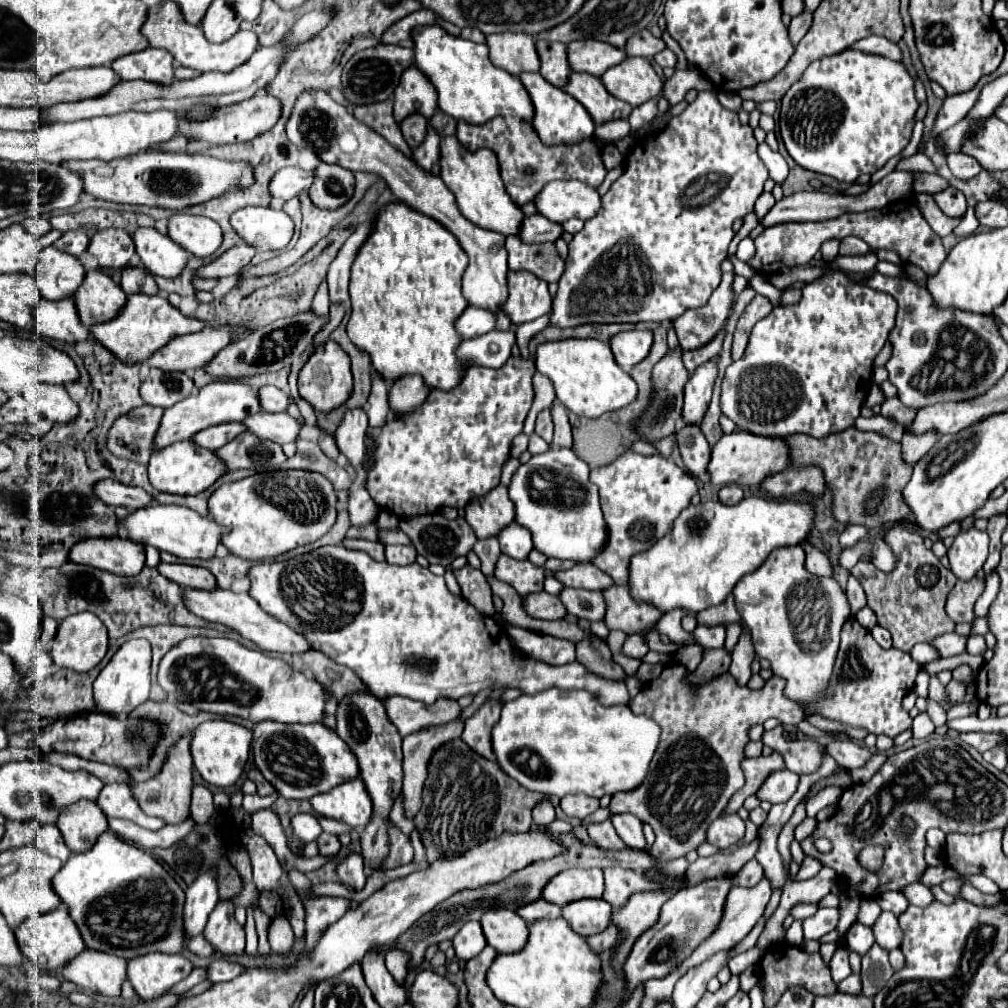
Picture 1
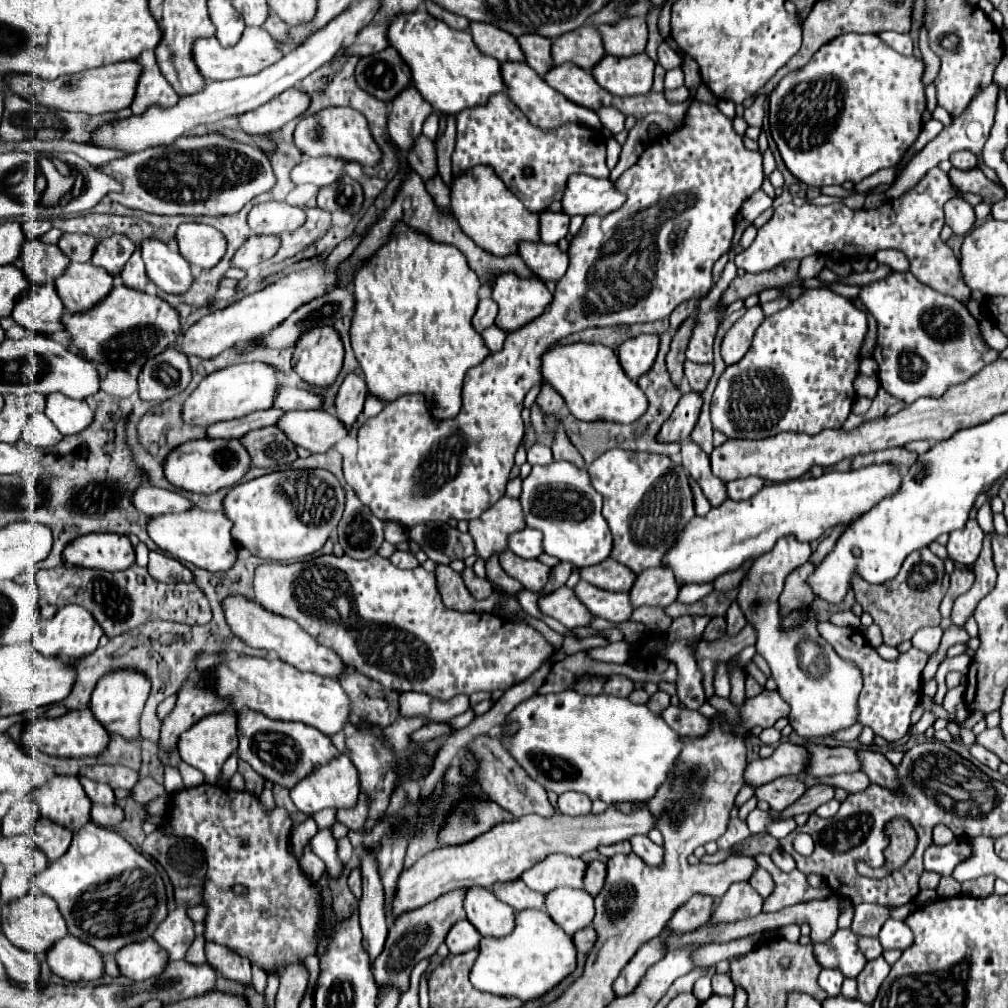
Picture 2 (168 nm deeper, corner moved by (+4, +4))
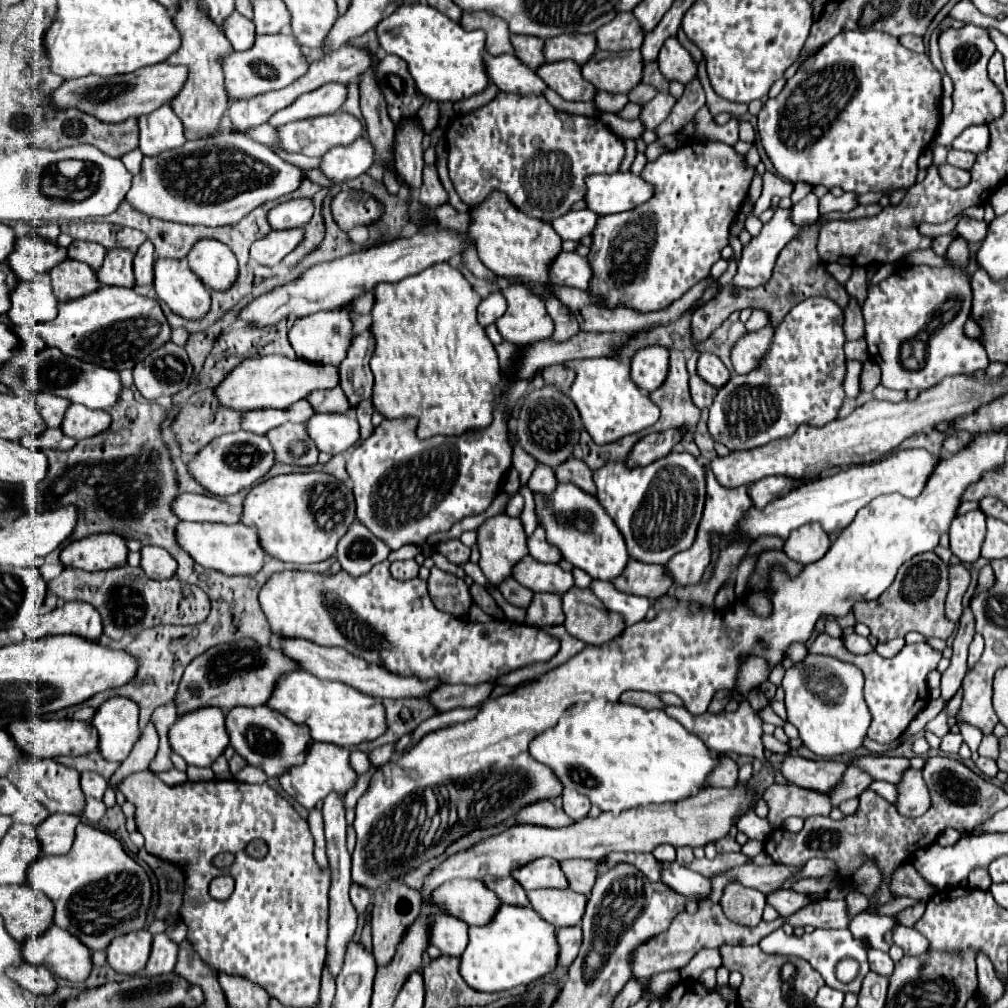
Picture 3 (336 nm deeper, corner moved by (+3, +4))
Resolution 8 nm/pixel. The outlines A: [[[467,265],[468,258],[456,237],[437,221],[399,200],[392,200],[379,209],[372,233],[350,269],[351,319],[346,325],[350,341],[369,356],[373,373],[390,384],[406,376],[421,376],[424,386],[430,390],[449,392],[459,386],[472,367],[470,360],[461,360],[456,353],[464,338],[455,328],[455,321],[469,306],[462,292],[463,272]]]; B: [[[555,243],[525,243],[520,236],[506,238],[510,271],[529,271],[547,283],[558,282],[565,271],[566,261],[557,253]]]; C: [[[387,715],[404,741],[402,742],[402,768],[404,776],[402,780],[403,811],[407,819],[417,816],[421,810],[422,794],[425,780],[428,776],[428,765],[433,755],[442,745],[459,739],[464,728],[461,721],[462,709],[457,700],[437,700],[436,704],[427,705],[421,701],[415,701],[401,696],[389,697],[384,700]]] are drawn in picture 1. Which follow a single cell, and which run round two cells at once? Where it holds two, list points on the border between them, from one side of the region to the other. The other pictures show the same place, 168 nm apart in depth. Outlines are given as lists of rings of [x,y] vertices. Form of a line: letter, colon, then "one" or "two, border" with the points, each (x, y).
A: one
B: one
C: two, border (459, 718), (457, 717), (445, 724), (432, 725), (421, 731), (412, 732), (404, 738)

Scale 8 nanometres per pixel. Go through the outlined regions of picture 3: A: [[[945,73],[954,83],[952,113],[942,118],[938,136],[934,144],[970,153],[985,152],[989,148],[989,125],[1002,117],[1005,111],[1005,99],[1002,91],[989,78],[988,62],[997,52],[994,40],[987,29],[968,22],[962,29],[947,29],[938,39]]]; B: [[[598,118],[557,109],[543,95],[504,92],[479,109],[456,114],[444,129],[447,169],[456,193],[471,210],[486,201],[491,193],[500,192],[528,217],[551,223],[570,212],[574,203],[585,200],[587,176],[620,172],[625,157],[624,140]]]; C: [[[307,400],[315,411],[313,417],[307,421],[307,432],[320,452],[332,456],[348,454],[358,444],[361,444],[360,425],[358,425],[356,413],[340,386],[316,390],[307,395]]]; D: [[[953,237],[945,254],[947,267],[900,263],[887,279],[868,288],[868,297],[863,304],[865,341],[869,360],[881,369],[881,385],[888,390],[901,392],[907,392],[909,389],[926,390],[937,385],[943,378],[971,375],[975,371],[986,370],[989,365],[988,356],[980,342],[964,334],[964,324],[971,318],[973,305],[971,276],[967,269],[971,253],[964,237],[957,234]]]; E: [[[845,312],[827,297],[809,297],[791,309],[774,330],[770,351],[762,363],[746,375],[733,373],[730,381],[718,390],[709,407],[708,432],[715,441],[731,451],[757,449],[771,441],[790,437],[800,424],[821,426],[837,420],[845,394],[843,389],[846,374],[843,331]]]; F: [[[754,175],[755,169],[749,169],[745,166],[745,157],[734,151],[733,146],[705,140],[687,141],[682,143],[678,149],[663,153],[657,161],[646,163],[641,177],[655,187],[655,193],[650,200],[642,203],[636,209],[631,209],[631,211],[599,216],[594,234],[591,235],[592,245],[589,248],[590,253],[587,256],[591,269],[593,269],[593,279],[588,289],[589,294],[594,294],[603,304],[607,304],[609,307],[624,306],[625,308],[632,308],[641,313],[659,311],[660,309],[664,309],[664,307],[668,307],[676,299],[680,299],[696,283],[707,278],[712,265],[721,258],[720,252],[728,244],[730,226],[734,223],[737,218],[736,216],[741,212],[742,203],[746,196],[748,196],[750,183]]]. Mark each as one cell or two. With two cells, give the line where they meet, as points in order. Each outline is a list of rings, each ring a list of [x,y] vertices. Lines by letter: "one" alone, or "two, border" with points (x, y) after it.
A: two, border (988, 126), (986, 124), (967, 126), (951, 142), (951, 147)
B: one
C: two, border (353, 411), (346, 411), (344, 413), (315, 413)
D: one
E: one
F: one

